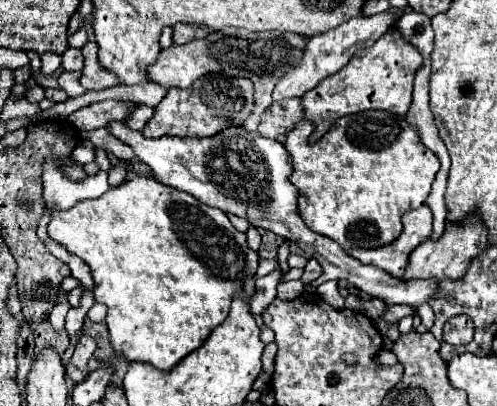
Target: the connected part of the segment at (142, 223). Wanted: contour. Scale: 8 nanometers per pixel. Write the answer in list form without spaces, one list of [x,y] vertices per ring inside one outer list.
[[[138,176],[130,182],[120,184],[118,188],[108,190],[104,196],[100,196],[96,200],[82,200],[66,212],[54,212],[52,220],[48,224],[48,236],[52,240],[64,244],[72,254],[82,258],[90,266],[90,272],[92,272],[92,278],[94,278],[94,300],[108,306],[106,326],[108,326],[108,332],[110,332],[110,342],[112,342],[112,348],[114,348],[116,362],[122,362],[122,360],[124,362],[146,362],[146,364],[152,364],[154,368],[164,370],[164,372],[174,368],[190,352],[198,350],[204,344],[204,340],[210,336],[210,332],[226,320],[234,294],[244,292],[244,280],[248,276],[256,278],[256,270],[258,270],[258,262],[260,262],[258,252],[248,248],[246,234],[238,232],[222,210],[200,204],[192,194],[178,192],[176,188],[168,188],[168,186],[160,184],[158,180],[154,180],[152,176]]]

